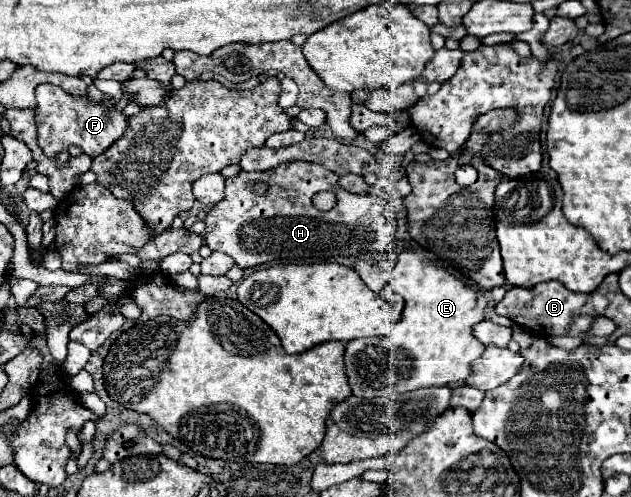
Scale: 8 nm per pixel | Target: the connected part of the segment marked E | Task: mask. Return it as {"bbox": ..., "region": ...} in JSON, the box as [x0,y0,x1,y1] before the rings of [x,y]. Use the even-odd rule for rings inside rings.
{"bbox":[345,252,487,398],"region":[[[401,252],[393,268],[391,278],[393,290],[405,298],[405,310],[401,322],[397,322],[387,338],[357,338],[345,346],[345,372],[349,376],[349,386],[355,396],[375,398],[393,396],[423,386],[443,386],[459,384],[471,374],[471,362],[481,358],[485,346],[473,336],[473,326],[485,320],[487,296],[483,290],[465,284],[445,268],[423,258],[419,252]]]}

